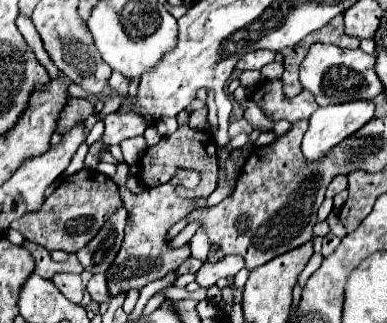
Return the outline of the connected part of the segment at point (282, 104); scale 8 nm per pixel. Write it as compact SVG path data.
M279 79L261 83L255 89L255 95L251 95L251 99L257 101L273 121L287 119L295 123L301 119L309 119L319 109L314 95L307 90L303 90L302 95L293 97L293 99L285 97Z

